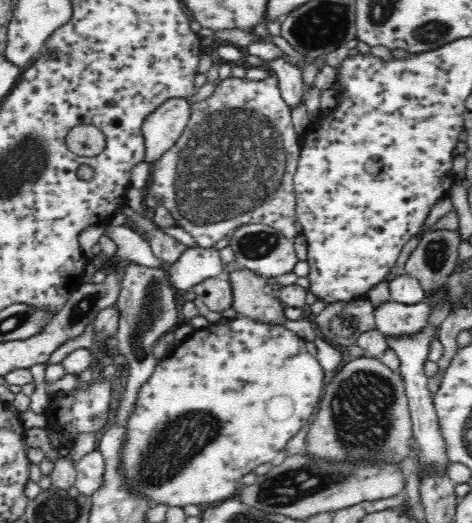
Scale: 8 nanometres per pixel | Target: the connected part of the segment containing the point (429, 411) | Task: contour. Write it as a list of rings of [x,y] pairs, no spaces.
[[[432,324],[424,326],[420,332],[407,335],[384,335],[387,346],[396,351],[398,360],[400,360],[399,367],[396,371],[403,380],[407,399],[409,402],[409,413],[411,414],[413,438],[419,444],[423,471],[422,475],[427,473],[428,469],[446,469],[446,464],[449,461],[445,444],[440,432],[438,419],[434,410],[433,397],[427,387],[427,377],[424,373],[424,366],[426,361],[430,360],[430,344],[434,340],[438,340],[438,333],[440,333],[439,326],[432,326]]]

